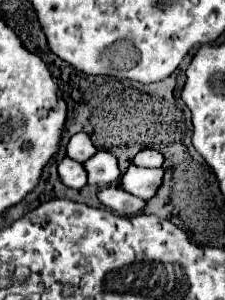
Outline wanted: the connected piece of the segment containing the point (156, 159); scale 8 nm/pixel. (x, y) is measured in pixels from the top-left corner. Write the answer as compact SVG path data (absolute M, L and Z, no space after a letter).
M145 148L145 150L141 150L137 156L135 156L135 160L133 160L133 164L135 166L147 166L147 168L159 168L161 164L163 164L163 154L161 152L157 152L157 150L151 150L151 148Z

